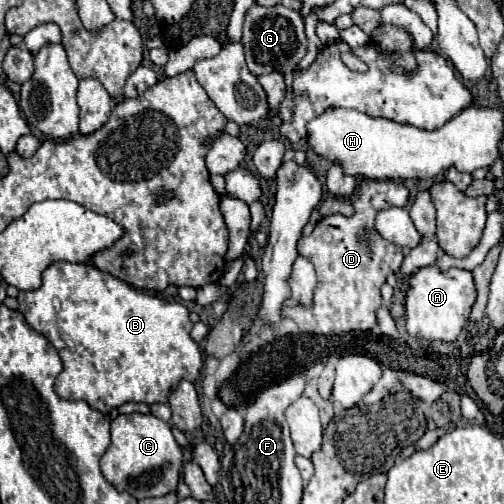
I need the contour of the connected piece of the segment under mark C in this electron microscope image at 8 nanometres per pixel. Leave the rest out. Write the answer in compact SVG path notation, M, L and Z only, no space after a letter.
M133 412L129 416L119 414L115 420L111 420L111 444L101 456L101 472L117 492L127 492L137 500L167 496L171 490L177 490L181 470L183 470L183 448L177 444L171 426L167 422L155 418L153 414L139 414L139 412Z

